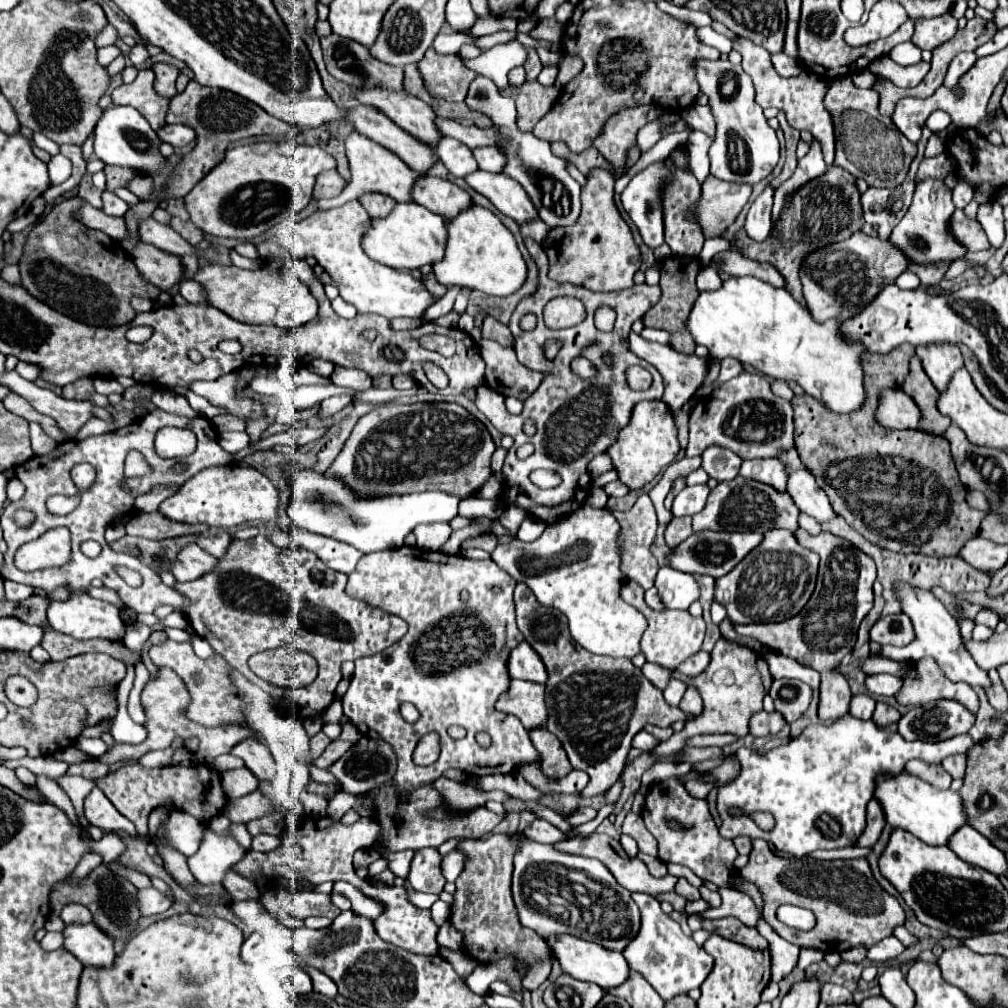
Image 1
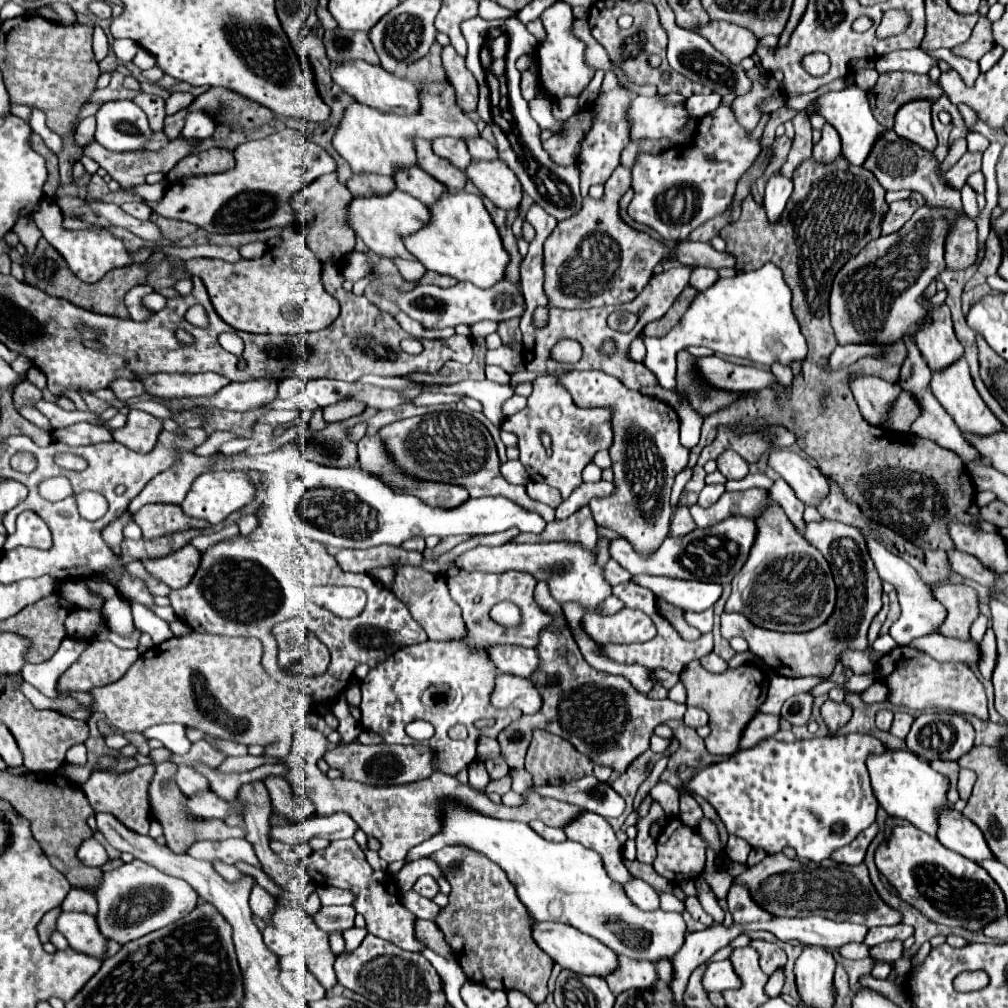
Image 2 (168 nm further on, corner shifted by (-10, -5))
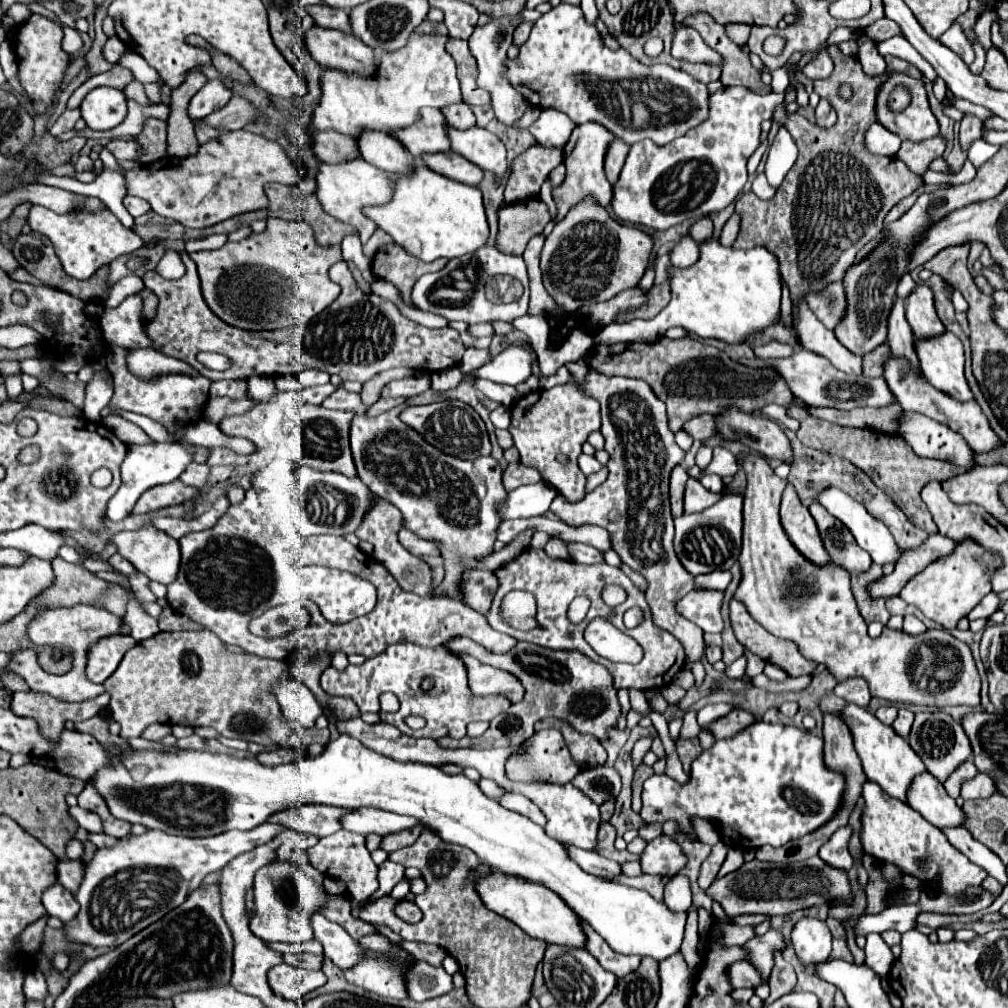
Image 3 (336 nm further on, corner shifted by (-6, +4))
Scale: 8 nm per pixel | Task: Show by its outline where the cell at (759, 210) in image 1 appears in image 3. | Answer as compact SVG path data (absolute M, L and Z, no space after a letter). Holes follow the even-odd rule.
M780 126L776 138L770 146L768 162L766 162L766 178L772 186L778 188L782 184L790 166L796 162L796 156L798 156L798 148L796 148L790 132L784 126Z

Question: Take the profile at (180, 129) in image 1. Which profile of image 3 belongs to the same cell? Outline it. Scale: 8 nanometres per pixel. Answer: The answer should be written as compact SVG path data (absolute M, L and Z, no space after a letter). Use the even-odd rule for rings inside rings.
M214 78L214 80L208 80L196 94L194 98L190 100L190 106L188 106L188 116L194 120L194 118L206 118L208 114L212 114L214 110L222 108L228 104L232 92L228 86L222 84L220 78Z

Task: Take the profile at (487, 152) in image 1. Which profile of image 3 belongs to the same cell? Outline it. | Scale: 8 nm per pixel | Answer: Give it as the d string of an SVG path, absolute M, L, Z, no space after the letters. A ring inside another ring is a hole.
M456 102L456 104L448 104L444 108L440 108L440 112L444 114L446 122L456 126L458 130L466 130L466 126L474 126L476 124L476 118L470 110L468 104L464 102Z

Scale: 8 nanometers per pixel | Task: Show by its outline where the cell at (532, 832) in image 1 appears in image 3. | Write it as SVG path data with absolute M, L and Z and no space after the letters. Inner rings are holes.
M504 792L502 798L500 798L500 804L502 804L504 808L508 808L508 810L514 810L514 812L518 812L518 814L528 816L532 822L536 822L536 824L540 824L540 826L546 826L546 818L544 818L544 814L540 812L540 808L538 808L530 798L526 798L526 796L522 796L522 794Z

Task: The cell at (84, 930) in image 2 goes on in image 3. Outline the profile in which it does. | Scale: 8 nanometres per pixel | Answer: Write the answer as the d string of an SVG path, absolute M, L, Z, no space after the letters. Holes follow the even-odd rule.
M54 882L42 892L42 904L50 916L58 916L62 922L68 922L68 918L74 918L78 910L74 896L68 890L64 890L64 886L60 886L58 882Z

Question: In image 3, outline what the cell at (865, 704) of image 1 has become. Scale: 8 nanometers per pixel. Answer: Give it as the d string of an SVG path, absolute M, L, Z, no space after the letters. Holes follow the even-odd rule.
M882 706L882 708L876 710L874 716L876 716L880 722L884 722L884 724L892 724L892 722L896 720L896 714L898 714L898 708L896 708L896 706Z

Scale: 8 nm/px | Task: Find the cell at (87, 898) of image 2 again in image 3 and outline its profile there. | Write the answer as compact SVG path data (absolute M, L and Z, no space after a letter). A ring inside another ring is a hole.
M64 860L64 862L58 862L56 866L56 876L58 876L58 882L66 888L66 890L76 890L76 886L80 886L80 878L84 874L84 864L80 860Z

